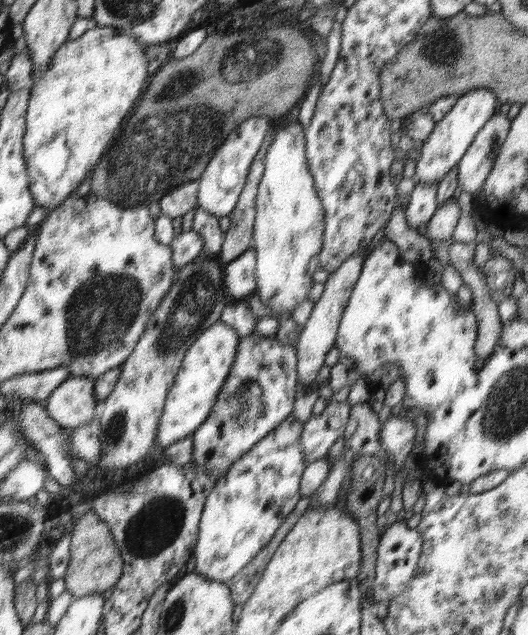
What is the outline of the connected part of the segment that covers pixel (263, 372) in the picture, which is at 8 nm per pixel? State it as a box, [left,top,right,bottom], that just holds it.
[191,332,298,475]

